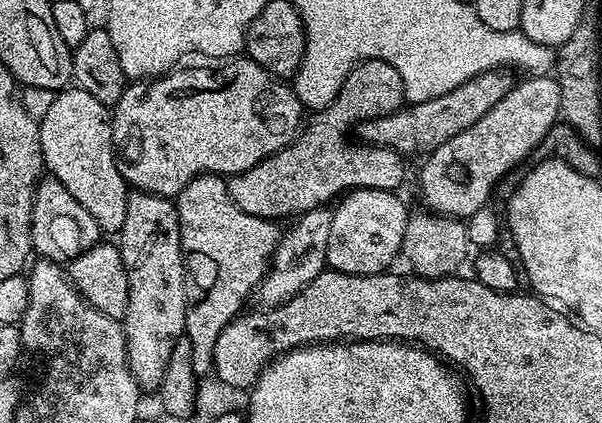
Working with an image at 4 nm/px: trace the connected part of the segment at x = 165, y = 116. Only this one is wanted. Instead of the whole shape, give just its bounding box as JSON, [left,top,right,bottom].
[110,58,304,198]

